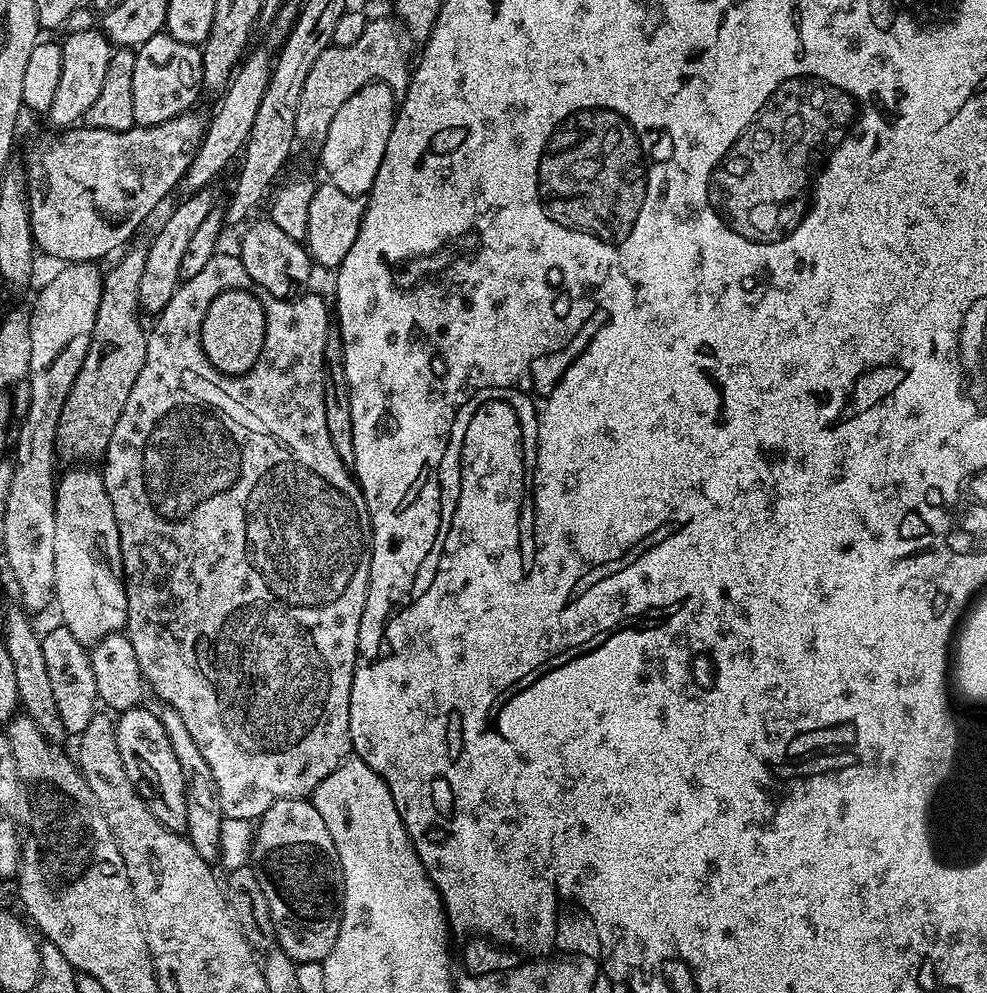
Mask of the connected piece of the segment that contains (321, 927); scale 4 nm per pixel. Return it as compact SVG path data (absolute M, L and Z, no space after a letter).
M311 799L279 800L259 817L252 833L250 866L262 885L262 894L266 894L266 906L270 906L270 918L276 931L276 944L297 965L324 961L330 950L334 950L340 918L344 915L344 871L334 838L330 838L330 830L326 830L326 822L322 822L322 814L318 814Z

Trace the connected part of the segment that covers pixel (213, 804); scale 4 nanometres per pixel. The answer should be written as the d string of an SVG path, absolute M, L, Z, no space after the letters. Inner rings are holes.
M167 706L161 707L161 709L158 712L160 721L166 730L166 738L170 738L170 746L174 749L174 758L178 758L178 767L182 770L186 782L186 826L184 832L194 846L194 850L198 850L198 854L203 860L219 861L219 839L225 815L218 798L218 786L214 782L214 774L210 774L210 766L206 762L206 758L202 758L202 750L198 750L194 738L190 738L190 730L186 730L178 712Z

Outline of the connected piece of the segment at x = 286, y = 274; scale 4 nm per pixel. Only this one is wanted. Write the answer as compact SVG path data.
M271 218L255 220L243 229L244 237L241 238L238 249L240 261L246 266L246 274L250 274L253 285L270 290L270 294L281 298L292 298L303 293L312 276L312 268L314 269L307 248L301 241L290 238L290 234L278 230Z

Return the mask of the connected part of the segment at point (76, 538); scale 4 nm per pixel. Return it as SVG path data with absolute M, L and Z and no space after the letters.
M72 466L64 477L59 477L58 483L55 485L55 513L54 518L54 582L56 583L54 604L60 607L60 616L63 627L70 630L70 634L74 634L74 638L78 638L78 642L82 642L86 646L91 646L102 642L102 638L106 638L115 632L124 632L128 622L128 595L124 589L124 567L122 566L122 550L120 549L120 539L118 538L118 522L114 518L114 510L110 506L110 498L106 494L106 486L104 485L103 475L99 471L96 472L92 466Z

